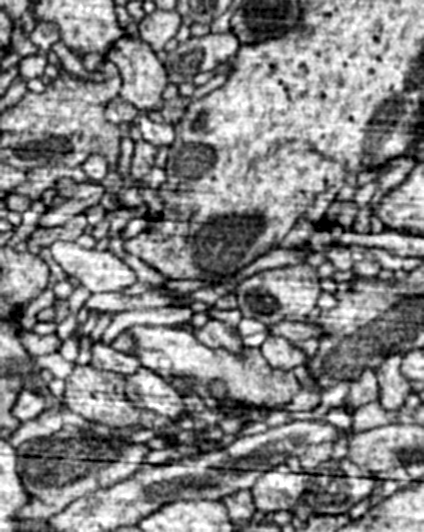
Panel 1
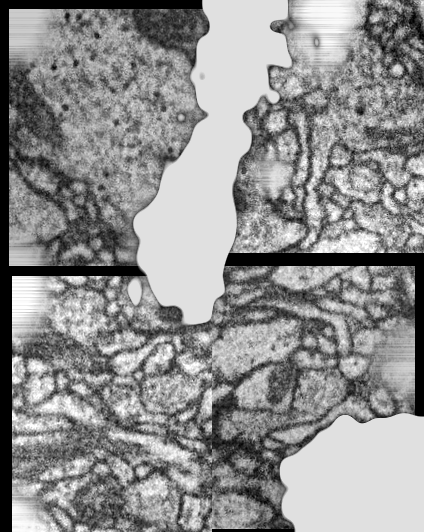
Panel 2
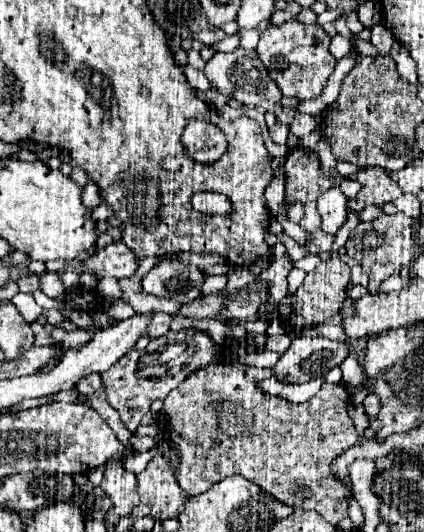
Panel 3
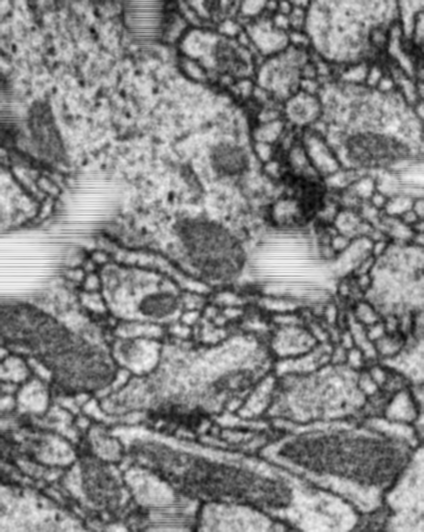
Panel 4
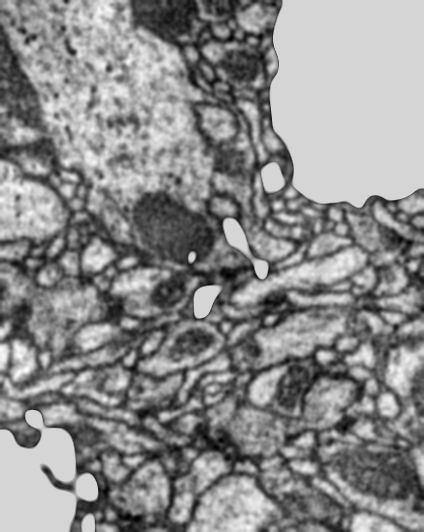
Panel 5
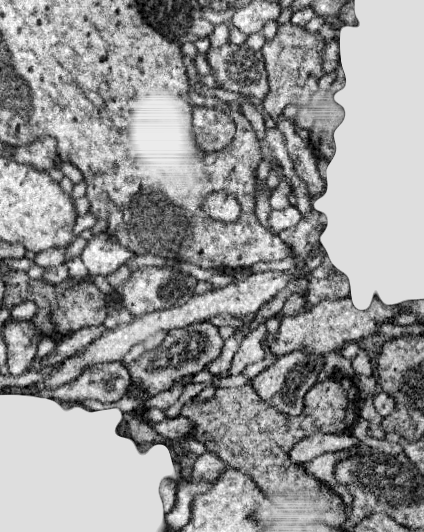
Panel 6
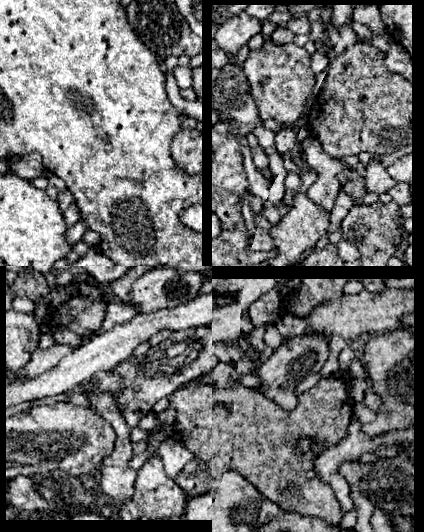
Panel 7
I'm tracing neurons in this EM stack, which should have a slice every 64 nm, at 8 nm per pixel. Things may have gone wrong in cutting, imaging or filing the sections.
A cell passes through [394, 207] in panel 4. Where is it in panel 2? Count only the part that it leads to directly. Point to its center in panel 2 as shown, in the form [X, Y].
[418, 189]

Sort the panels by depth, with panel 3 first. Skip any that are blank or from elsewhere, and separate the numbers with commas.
3, 7, 6, 5, 2, 1, 4

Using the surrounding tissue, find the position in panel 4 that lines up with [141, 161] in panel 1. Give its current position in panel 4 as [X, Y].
[282, 161]

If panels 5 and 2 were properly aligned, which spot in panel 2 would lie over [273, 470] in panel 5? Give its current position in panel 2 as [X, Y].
[264, 466]

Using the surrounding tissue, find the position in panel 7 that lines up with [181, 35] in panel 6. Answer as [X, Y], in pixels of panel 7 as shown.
[166, 50]

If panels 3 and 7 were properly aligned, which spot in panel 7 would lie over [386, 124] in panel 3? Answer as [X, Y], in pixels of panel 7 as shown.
[378, 114]

